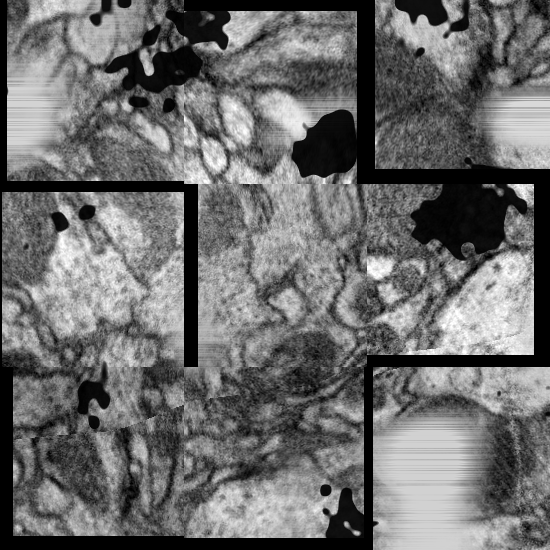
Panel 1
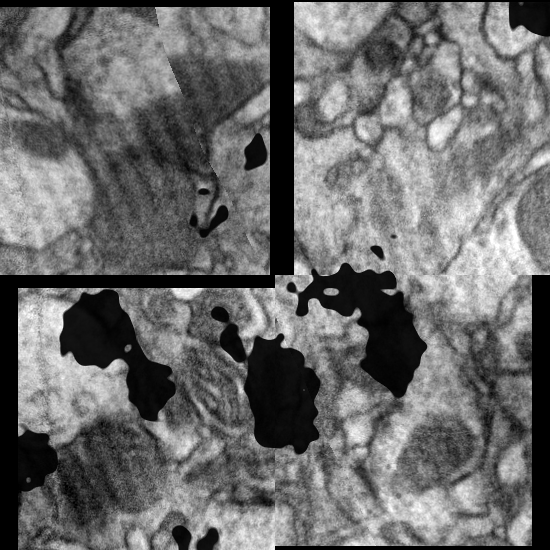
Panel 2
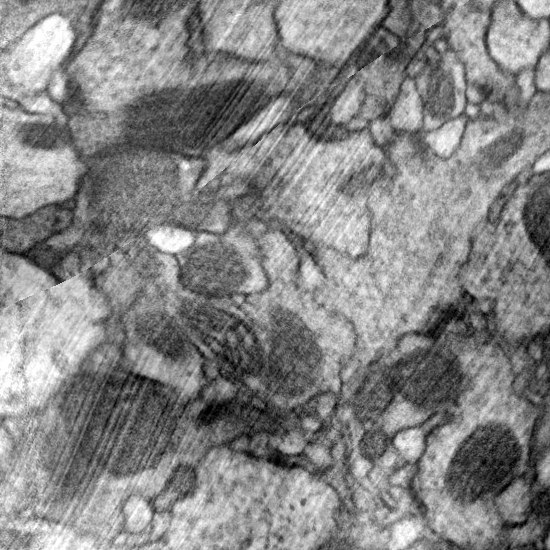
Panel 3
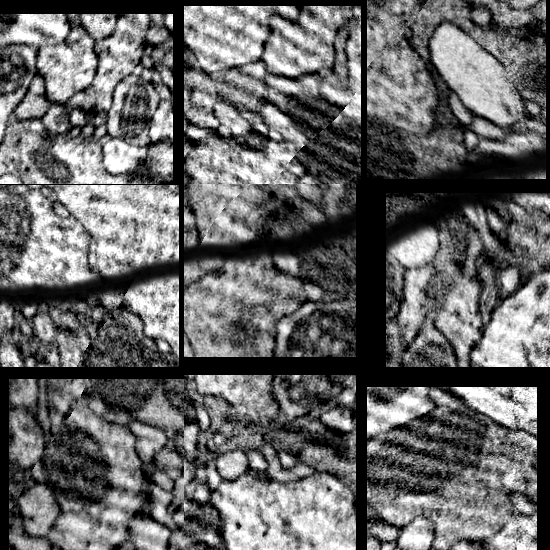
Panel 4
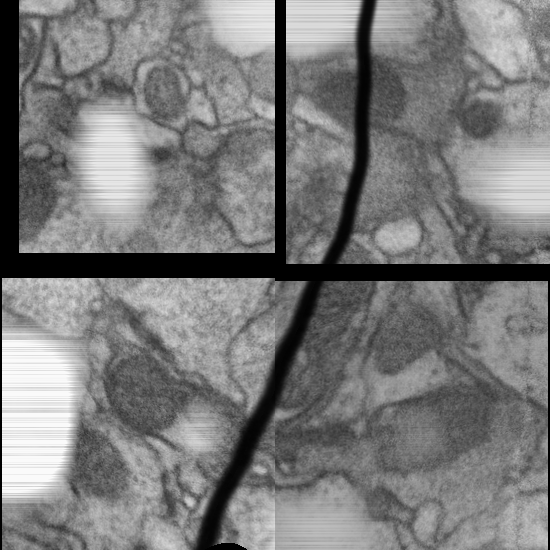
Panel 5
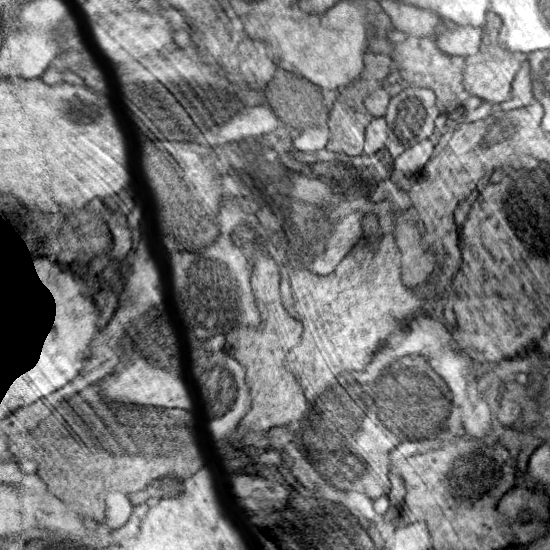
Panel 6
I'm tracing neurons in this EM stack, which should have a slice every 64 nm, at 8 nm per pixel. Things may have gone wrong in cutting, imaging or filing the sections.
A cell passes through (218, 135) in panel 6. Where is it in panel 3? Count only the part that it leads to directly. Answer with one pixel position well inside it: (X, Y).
(277, 113)

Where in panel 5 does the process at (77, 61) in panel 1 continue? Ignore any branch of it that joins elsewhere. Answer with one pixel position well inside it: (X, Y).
(76, 88)

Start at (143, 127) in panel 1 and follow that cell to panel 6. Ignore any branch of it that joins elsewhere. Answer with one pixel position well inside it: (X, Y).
(415, 159)

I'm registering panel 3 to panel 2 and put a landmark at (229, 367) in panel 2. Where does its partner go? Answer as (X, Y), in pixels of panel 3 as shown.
(230, 316)

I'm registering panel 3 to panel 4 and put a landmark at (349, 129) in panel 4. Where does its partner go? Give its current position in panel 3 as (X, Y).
(173, 94)

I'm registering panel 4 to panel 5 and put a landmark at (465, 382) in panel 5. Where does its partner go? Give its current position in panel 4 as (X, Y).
(454, 411)

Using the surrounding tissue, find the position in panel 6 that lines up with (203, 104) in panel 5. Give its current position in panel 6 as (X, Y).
(374, 133)

